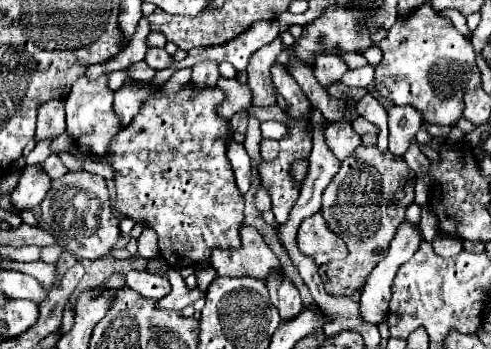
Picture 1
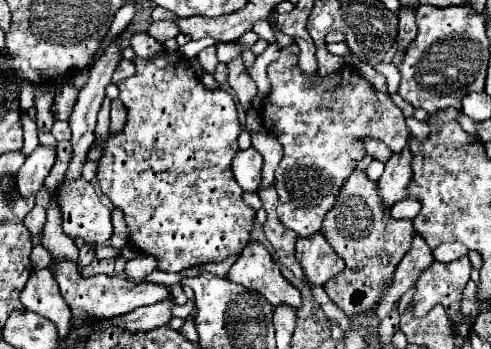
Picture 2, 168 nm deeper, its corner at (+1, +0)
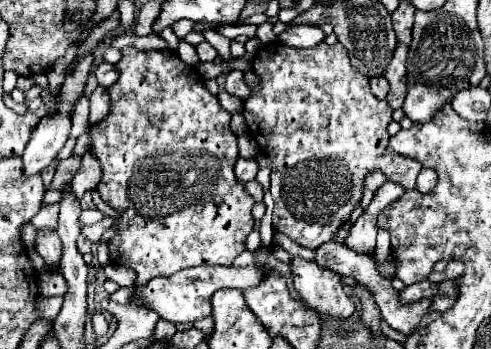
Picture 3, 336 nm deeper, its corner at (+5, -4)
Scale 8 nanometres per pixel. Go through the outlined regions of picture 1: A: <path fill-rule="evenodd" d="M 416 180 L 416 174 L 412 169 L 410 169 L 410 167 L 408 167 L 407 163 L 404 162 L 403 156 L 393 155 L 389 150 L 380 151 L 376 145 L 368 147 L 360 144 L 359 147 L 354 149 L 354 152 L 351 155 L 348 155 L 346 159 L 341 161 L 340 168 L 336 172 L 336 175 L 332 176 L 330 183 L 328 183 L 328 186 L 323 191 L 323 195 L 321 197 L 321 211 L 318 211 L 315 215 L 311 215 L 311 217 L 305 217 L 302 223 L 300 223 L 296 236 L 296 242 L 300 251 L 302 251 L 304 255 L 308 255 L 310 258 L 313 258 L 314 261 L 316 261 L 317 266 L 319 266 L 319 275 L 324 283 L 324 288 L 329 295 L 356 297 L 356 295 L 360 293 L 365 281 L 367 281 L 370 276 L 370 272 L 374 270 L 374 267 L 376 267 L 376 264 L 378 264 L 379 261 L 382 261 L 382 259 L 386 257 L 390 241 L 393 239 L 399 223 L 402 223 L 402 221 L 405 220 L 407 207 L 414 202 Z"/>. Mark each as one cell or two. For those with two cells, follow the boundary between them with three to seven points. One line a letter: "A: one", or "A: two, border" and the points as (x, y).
A: two, border (321, 211), (325, 222), (342, 239), (347, 254), (341, 259), (330, 260), (319, 266)

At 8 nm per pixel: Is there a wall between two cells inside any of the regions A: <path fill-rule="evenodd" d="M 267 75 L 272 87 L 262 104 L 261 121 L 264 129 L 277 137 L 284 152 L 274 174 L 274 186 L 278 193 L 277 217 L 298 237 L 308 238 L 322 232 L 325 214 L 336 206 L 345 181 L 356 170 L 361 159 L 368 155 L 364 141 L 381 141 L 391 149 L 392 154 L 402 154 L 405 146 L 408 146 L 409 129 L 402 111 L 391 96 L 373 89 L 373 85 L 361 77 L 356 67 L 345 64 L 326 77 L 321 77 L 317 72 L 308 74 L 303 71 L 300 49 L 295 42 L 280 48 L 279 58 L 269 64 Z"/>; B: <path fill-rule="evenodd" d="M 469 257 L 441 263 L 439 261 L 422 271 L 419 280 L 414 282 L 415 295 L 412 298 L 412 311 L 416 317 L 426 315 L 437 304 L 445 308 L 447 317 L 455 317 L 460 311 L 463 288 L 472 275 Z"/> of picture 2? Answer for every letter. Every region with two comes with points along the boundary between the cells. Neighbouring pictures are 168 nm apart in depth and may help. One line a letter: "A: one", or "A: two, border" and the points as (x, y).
A: one
B: one

